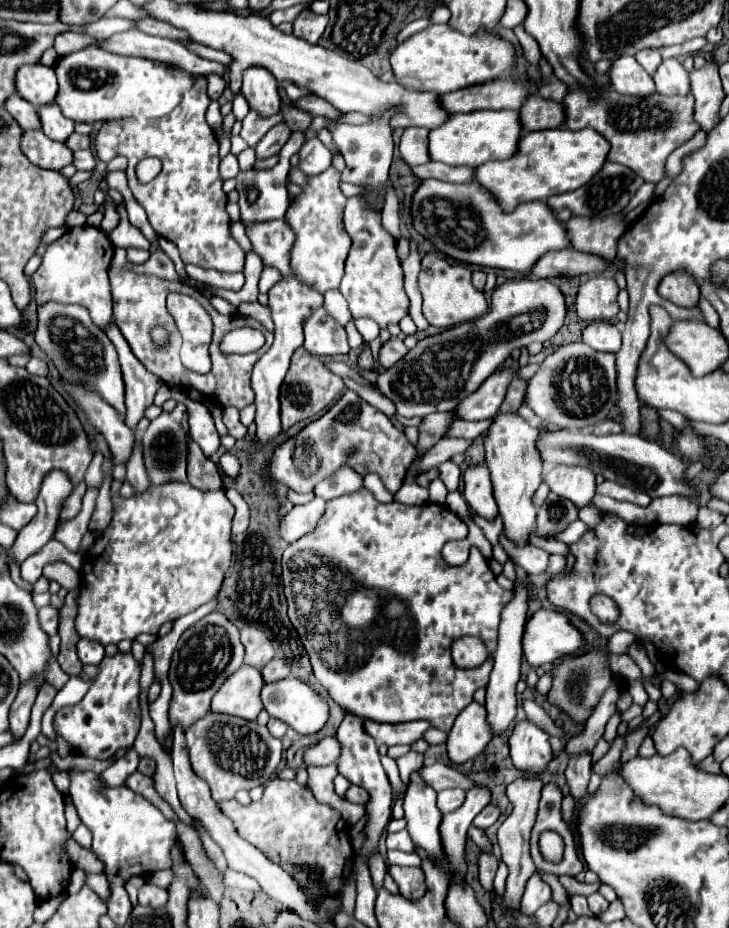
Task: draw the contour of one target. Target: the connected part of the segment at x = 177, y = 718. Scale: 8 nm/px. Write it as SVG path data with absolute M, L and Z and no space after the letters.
M211 612L193 624L181 638L171 658L169 682L173 686L173 698L169 706L169 722L171 728L165 736L163 750L171 752L173 728L181 726L185 732L193 720L199 720L209 712L209 704L213 694L221 688L221 684L243 664L243 644L239 642L239 630L235 624L225 620L221 612Z

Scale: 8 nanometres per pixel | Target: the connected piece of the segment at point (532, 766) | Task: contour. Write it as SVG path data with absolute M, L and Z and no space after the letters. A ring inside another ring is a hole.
M531 720L519 722L509 734L509 754L519 770L541 774L551 760L549 734Z

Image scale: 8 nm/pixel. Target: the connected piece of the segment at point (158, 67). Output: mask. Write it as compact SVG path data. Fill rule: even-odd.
M99 44L67 54L55 64L59 80L57 104L61 112L75 122L109 122L127 118L161 118L179 102L185 90L193 86L193 76L173 64L153 62L113 54Z

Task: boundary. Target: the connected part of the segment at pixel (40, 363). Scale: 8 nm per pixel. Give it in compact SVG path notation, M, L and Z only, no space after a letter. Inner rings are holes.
M31 357L29 364L27 364L27 370L29 370L30 374L36 374L37 376L47 376L49 372L49 366L43 359Z

